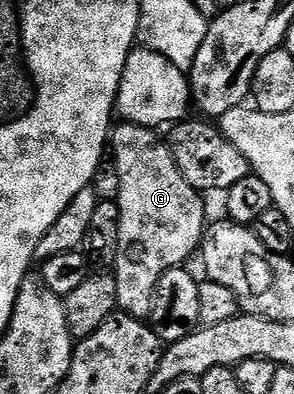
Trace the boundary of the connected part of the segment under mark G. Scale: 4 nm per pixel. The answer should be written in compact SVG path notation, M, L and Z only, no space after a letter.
M119 123L109 134L110 152L115 152L113 164L119 176L119 243L113 272L117 283L119 309L130 317L142 318L150 310L155 288L165 275L165 271L177 269L188 264L191 256L200 252L203 235L207 231L209 218L203 206L204 194L195 189L181 175L171 154L171 146L158 137L154 128L145 125Z

